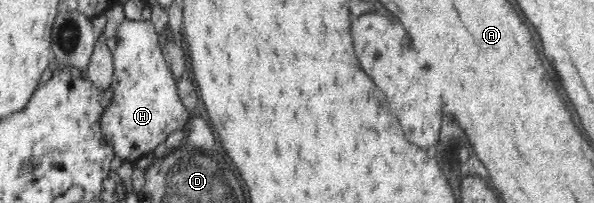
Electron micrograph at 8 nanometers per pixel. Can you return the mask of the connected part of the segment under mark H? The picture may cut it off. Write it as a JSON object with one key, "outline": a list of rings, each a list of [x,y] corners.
{"outline":[[[125,18],[117,29],[116,48],[112,52],[114,102],[104,112],[102,131],[122,162],[136,163],[165,142],[168,134],[184,130],[192,118],[181,101],[177,80],[158,44],[158,33],[151,21]]]}

